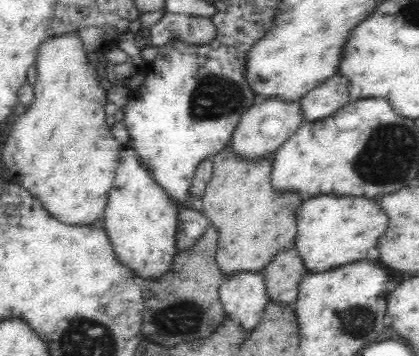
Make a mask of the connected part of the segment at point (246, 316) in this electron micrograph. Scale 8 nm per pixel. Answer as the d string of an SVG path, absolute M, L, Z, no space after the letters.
M240 273L225 277L218 297L225 317L236 321L246 335L256 329L268 303L261 274Z

